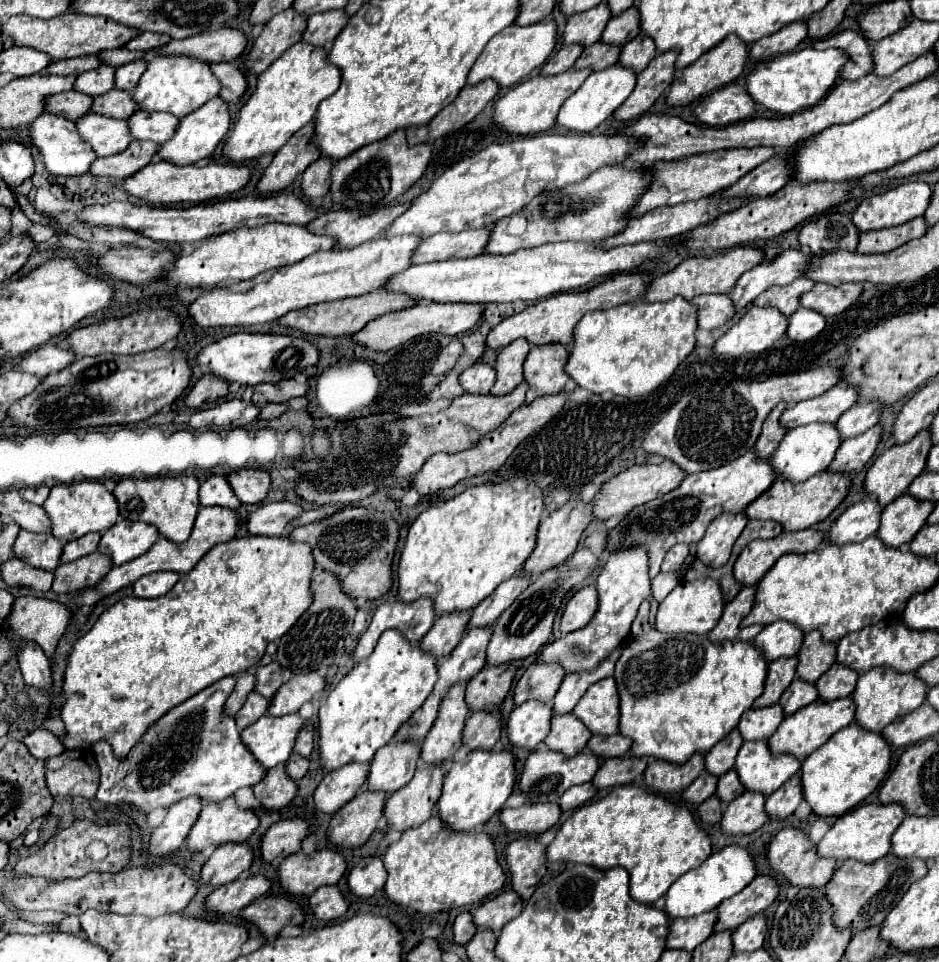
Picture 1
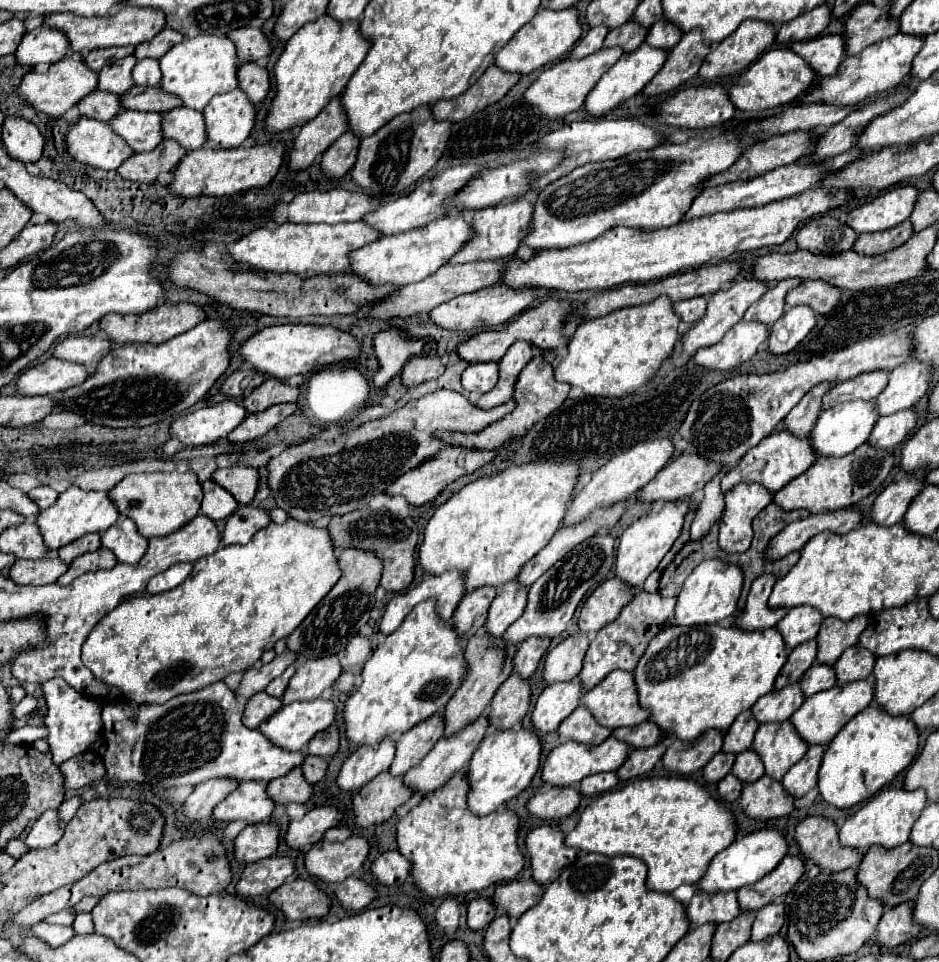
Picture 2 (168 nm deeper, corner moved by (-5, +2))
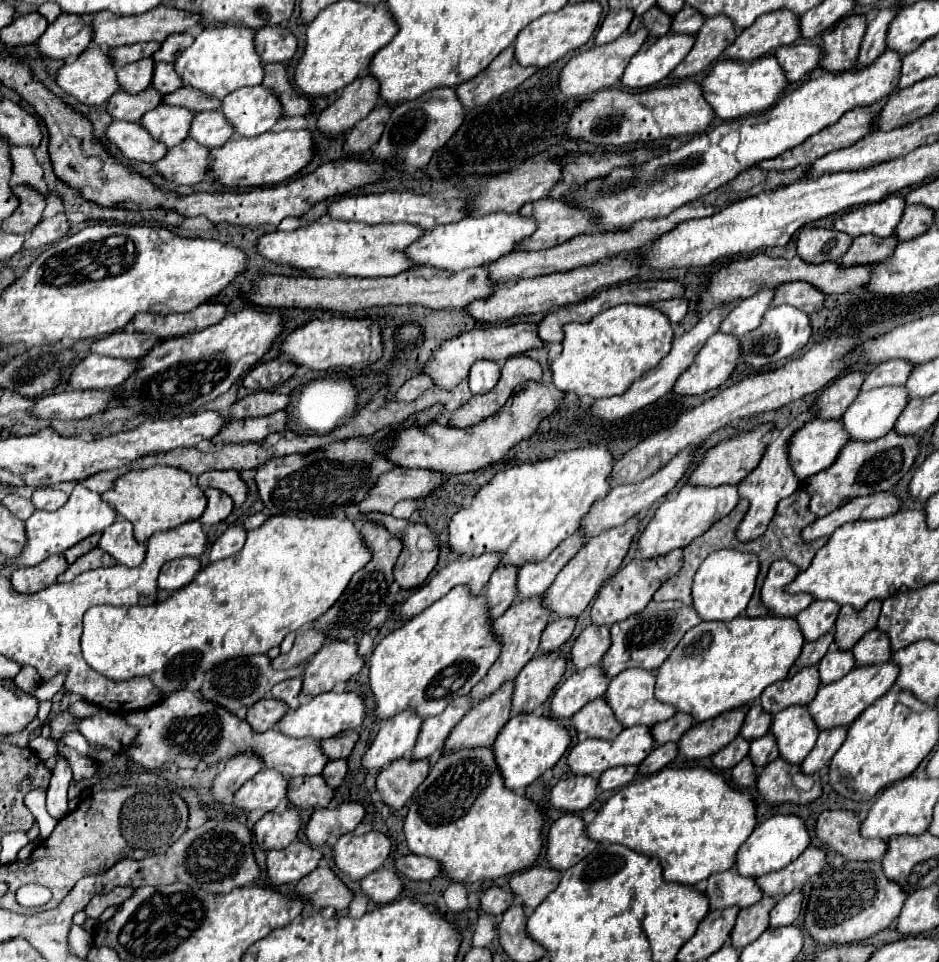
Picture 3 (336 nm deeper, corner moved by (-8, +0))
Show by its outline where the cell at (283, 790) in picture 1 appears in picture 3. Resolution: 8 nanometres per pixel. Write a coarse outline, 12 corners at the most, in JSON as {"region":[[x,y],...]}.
{"region":[[322,775],[290,779],[298,809],[328,807],[334,789]]}

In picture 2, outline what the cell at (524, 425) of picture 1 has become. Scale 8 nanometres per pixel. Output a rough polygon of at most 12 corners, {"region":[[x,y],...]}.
{"region":[[445,447],[401,475],[387,493],[411,505],[435,499],[499,449]]}

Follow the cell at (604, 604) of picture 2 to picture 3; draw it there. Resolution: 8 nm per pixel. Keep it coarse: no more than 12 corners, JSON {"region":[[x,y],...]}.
{"region":[[682,549],[632,559],[600,589],[592,623],[636,615],[682,567]]}

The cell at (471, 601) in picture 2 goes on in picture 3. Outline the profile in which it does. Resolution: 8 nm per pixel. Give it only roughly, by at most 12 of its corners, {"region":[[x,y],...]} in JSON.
{"region":[[498,567],[486,587],[492,619],[516,601],[518,567]]}

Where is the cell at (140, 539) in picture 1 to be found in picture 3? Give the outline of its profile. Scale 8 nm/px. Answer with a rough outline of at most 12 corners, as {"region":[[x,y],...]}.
{"region":[[120,515],[102,531],[98,547],[120,565],[138,567],[146,547]]}

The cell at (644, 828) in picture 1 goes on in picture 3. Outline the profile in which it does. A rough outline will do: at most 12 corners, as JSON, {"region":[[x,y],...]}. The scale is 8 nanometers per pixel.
{"region":[[704,767],[622,787],[594,841],[656,855],[664,879],[728,871],[748,791]]}

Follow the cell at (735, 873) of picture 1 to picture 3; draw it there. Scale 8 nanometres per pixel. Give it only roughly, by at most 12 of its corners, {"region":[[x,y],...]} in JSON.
{"region":[[798,815],[760,823],[738,851],[740,875],[784,869],[810,845]]}

